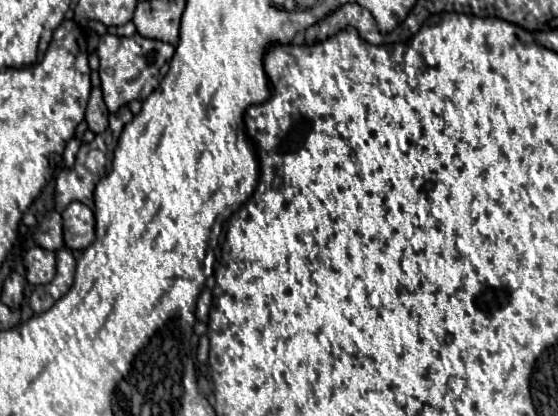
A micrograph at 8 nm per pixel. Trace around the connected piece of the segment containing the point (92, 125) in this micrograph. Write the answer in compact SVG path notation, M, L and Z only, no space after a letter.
M93 87L91 89L89 107L87 107L87 123L89 123L89 129L93 133L105 131L107 117L109 117L109 111L107 111L107 107L103 103L103 91L101 91L101 87Z

